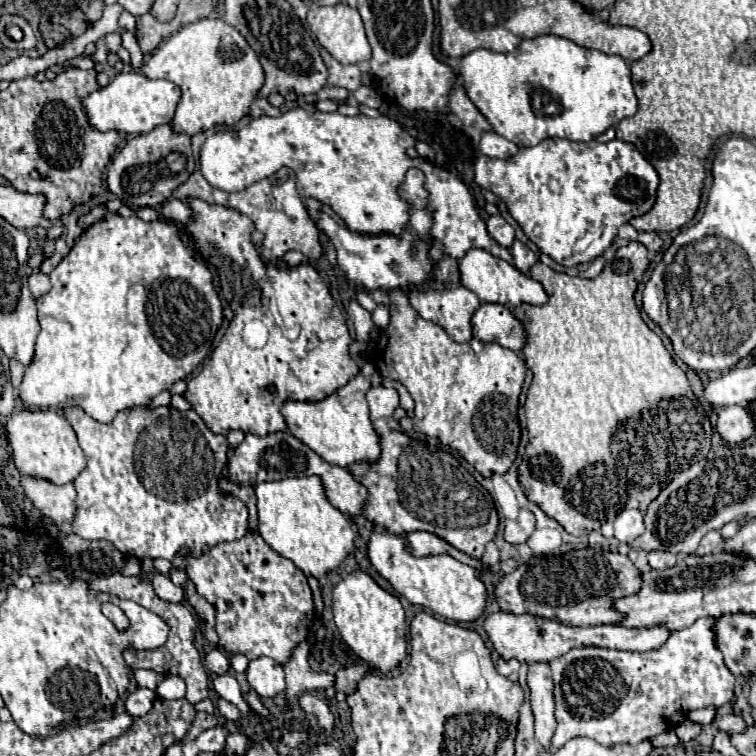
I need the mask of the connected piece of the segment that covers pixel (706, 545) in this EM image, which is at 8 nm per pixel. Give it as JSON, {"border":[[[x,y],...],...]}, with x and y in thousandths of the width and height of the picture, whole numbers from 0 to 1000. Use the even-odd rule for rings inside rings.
{"border":[[[937,702],[931,710],[929,710],[929,716],[926,716],[926,724],[921,726],[921,734],[939,734],[939,731],[944,731],[952,721],[955,721],[955,708],[952,708],[952,702]]]}

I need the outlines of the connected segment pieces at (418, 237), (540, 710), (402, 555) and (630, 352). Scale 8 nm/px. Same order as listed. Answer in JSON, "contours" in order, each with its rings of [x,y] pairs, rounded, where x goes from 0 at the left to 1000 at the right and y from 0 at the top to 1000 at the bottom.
{"contours":[[[[542,224],[537,229],[537,239],[529,247],[529,258],[532,263],[545,269],[545,282],[542,282],[542,300],[537,306],[532,306],[529,313],[519,313],[519,311],[503,311],[503,313],[489,313],[489,311],[476,311],[476,308],[466,308],[463,303],[450,300],[442,290],[437,290],[434,284],[429,284],[423,279],[423,284],[415,287],[421,303],[426,303],[431,308],[431,313],[439,319],[444,337],[447,337],[447,353],[455,361],[458,372],[471,380],[471,382],[526,382],[534,380],[540,374],[558,374],[566,372],[566,364],[571,358],[569,345],[563,343],[566,337],[566,321],[563,321],[563,308],[571,298],[571,287],[563,279],[563,266],[566,258],[558,247],[561,242],[561,229],[556,224]]],[[[704,877],[698,882],[696,903],[701,911],[701,933],[706,943],[709,978],[720,991],[725,991],[728,978],[735,964],[733,951],[733,922],[730,922],[730,890],[725,877]]],[[[492,702],[484,716],[487,739],[492,750],[508,763],[526,787],[537,790],[548,800],[558,800],[577,813],[601,821],[627,821],[638,813],[643,800],[643,776],[630,761],[630,755],[614,745],[606,745],[595,734],[569,734],[545,737],[540,731],[540,716],[534,708],[521,708],[516,702]]],[[[833,319],[831,324],[820,327],[812,335],[812,343],[804,345],[796,356],[796,361],[786,369],[770,369],[770,366],[754,366],[749,361],[735,361],[730,358],[725,351],[720,348],[709,348],[701,356],[701,366],[706,372],[712,372],[720,385],[725,388],[725,398],[714,406],[706,403],[688,403],[680,409],[683,422],[693,430],[696,438],[696,454],[690,459],[690,470],[696,478],[696,485],[706,491],[706,501],[704,509],[698,515],[696,522],[696,533],[693,533],[693,546],[696,546],[696,567],[698,567],[698,586],[696,586],[696,602],[693,610],[685,615],[685,636],[696,652],[696,657],[709,665],[725,684],[730,684],[733,689],[738,689],[749,702],[754,694],[754,705],[759,702],[762,710],[767,708],[778,708],[778,702],[783,700],[783,694],[791,694],[802,687],[802,676],[807,668],[812,668],[815,663],[815,676],[823,676],[828,663],[831,671],[847,673],[852,676],[857,671],[857,665],[862,660],[870,657],[870,652],[878,647],[878,642],[884,642],[884,636],[889,636],[892,626],[905,623],[907,618],[913,618],[913,610],[921,599],[937,599],[939,594],[939,575],[942,575],[942,565],[934,570],[931,560],[934,546],[926,538],[926,530],[918,525],[910,501],[905,496],[905,491],[892,480],[892,475],[886,472],[886,467],[881,464],[881,459],[876,456],[873,446],[857,435],[857,430],[849,425],[841,403],[839,403],[839,385],[843,384],[844,377],[849,373],[849,364],[857,353],[857,332],[849,321],[844,319]]]]}

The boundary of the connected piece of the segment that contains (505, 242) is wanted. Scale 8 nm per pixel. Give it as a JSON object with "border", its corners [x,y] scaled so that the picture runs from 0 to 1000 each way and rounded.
{"border":[[[661,284],[646,287],[643,300],[646,300],[648,313],[651,313],[656,321],[661,321],[664,327],[675,327],[675,324],[677,324],[677,319],[680,319],[680,303],[677,303]]]}

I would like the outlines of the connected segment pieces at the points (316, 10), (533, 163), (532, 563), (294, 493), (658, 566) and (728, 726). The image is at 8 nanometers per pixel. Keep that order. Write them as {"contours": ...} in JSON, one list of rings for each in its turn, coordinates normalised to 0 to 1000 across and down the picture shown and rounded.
{"contours":[[[[444,4],[437,9],[418,9],[415,7],[407,15],[407,33],[410,33],[410,41],[418,46],[421,57],[431,67],[437,67],[437,73],[444,75],[444,81],[450,81],[452,86],[489,81],[489,60],[481,46],[481,30],[479,30],[471,12],[466,12],[455,4]]],[[[720,184],[706,194],[690,194],[683,208],[651,210],[635,205],[630,213],[630,242],[638,250],[651,253],[669,269],[672,282],[683,290],[696,313],[709,321],[717,335],[728,337],[746,353],[762,353],[798,336],[812,319],[820,298],[860,279],[868,263],[870,229],[836,189],[825,189],[817,184],[804,189],[791,189],[788,184],[778,189]]],[[[770,726],[741,737],[704,737],[653,774],[653,792],[669,811],[701,811],[749,827],[804,827],[823,819],[820,811],[807,806],[807,795],[844,779],[847,758],[828,734],[815,731],[812,737],[812,731],[796,726]]],[[[384,631],[339,642],[341,700],[370,737],[384,739],[405,763],[426,763],[444,753],[468,724],[463,689],[437,668],[421,631]]],[[[862,729],[862,731],[857,731],[857,745],[862,753],[876,755],[876,753],[894,747],[894,734],[884,731],[884,729]]],[[[958,946],[958,948],[952,948],[950,954],[944,954],[942,956],[950,967],[960,967],[960,970],[979,970],[979,967],[984,967],[984,954],[979,951],[979,948],[974,948],[974,946]]]]}

